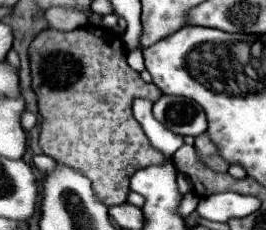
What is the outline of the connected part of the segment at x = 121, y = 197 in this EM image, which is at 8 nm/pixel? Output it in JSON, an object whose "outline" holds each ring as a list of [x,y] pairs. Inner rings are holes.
{"outline":[[[93,25],[69,33],[45,29],[29,47],[31,87],[37,95],[39,115],[43,117],[39,147],[45,155],[85,173],[95,187],[95,195],[105,205],[125,203],[131,175],[143,167],[161,165],[165,161],[165,157],[149,145],[141,125],[131,113],[133,99],[143,97],[157,101],[161,93],[125,63],[121,47],[123,41],[117,33]],[[101,87],[103,99],[99,101],[95,93]]]}

